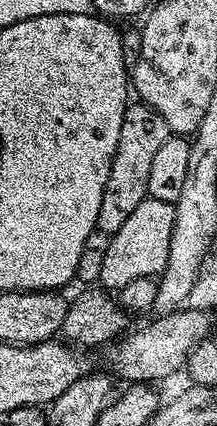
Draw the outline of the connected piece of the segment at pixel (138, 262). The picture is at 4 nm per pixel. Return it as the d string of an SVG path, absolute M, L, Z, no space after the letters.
M150 197L141 201L137 209L109 236L109 250L101 264L99 283L107 289L118 289L129 285L129 281L159 277L169 261L170 238L174 227L174 203L157 201Z

